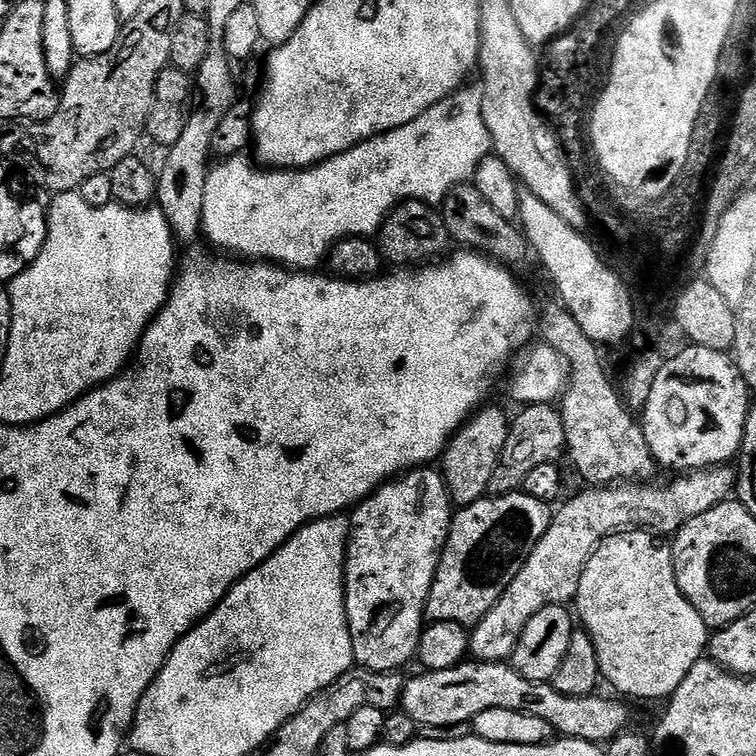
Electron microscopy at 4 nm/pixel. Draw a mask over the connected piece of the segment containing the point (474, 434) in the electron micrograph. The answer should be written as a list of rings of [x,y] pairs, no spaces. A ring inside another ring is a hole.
[[[500,408],[479,409],[452,436],[452,441],[444,449],[442,475],[448,487],[448,497],[457,509],[470,506],[489,495],[490,478],[498,470],[502,450],[506,450],[506,438],[510,427],[510,416]]]

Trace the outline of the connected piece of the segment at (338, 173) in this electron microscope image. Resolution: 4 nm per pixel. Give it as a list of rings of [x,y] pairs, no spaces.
[[[462,86],[457,92],[453,92],[442,102],[430,106],[426,114],[414,118],[406,126],[402,126],[393,132],[383,132],[381,136],[376,136],[373,140],[362,142],[334,158],[324,160],[320,164],[314,164],[310,168],[274,168],[269,170],[261,166],[251,155],[241,154],[225,160],[216,162],[209,167],[208,177],[206,178],[206,194],[200,207],[200,226],[203,235],[208,235],[208,240],[213,244],[213,249],[219,250],[224,254],[235,254],[240,258],[247,258],[252,262],[271,262],[281,266],[287,266],[293,270],[316,270],[325,263],[328,251],[338,240],[344,240],[347,236],[366,236],[375,237],[380,228],[384,225],[384,218],[396,207],[402,200],[420,200],[423,204],[433,206],[443,205],[444,199],[460,184],[467,184],[473,179],[478,170],[478,162],[486,158],[492,152],[492,139],[490,130],[486,130],[486,122],[482,118],[482,91],[479,87],[468,88]]]

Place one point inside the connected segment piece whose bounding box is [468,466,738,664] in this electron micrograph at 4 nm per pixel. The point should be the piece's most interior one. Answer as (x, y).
(550, 576)

